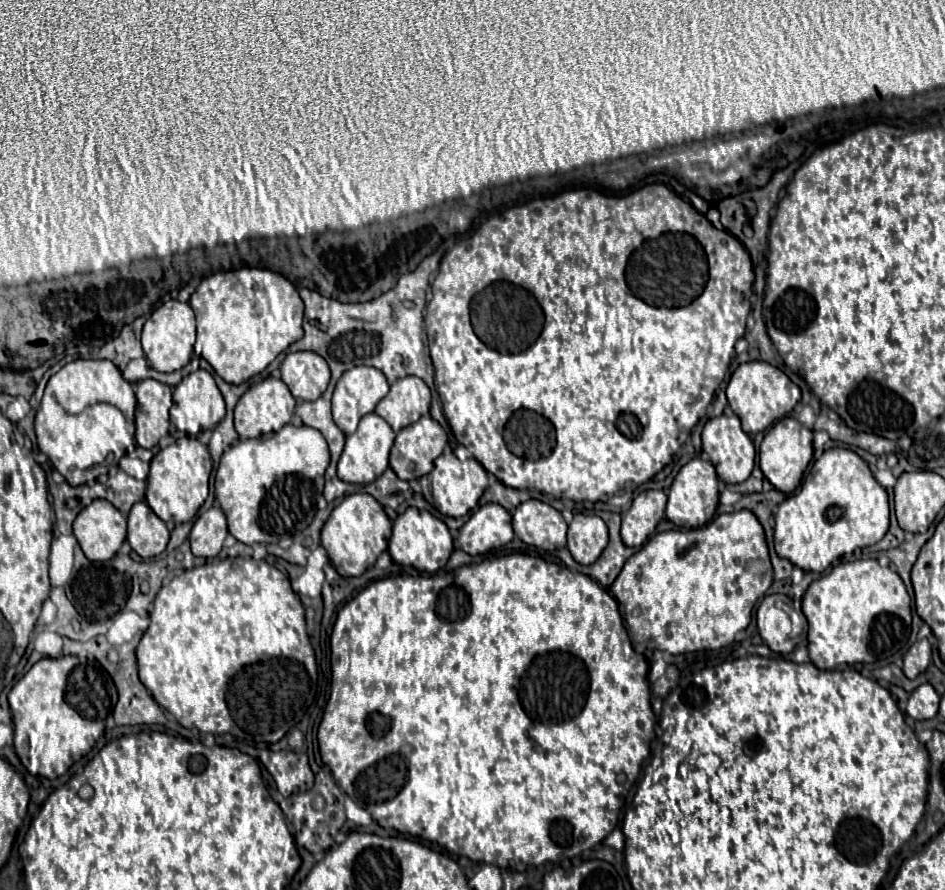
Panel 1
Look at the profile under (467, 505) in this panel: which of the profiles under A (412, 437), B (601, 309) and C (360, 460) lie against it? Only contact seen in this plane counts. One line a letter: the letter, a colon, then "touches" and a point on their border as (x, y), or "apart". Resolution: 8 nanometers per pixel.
A: touches (434, 465)
B: touches (480, 464)
C: apart

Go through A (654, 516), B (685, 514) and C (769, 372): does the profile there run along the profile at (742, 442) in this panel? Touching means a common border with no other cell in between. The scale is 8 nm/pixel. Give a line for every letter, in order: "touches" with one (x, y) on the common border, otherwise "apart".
A: apart
B: touches (714, 469)
C: touches (741, 424)

